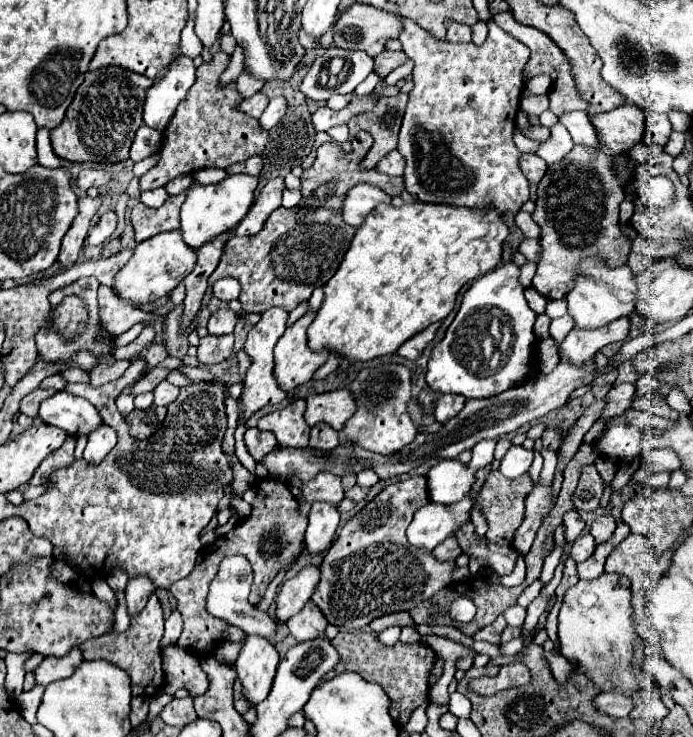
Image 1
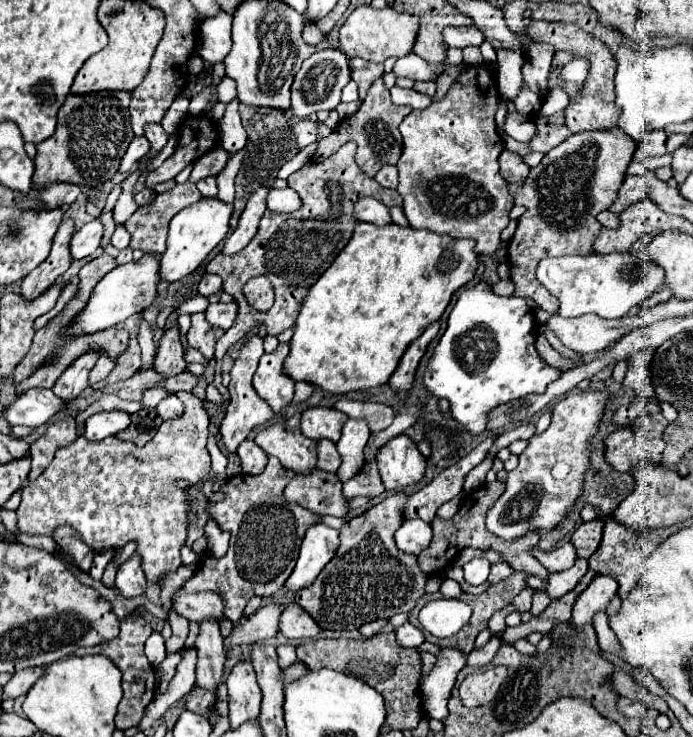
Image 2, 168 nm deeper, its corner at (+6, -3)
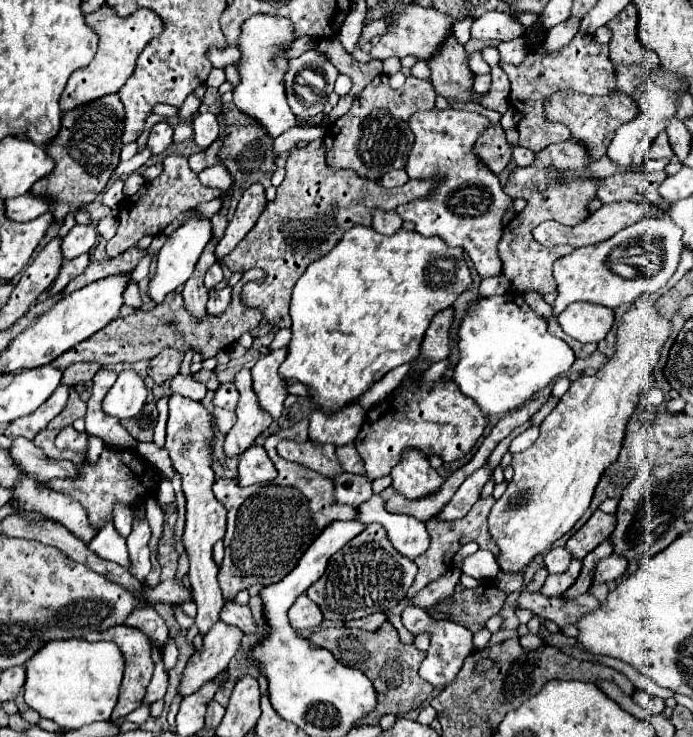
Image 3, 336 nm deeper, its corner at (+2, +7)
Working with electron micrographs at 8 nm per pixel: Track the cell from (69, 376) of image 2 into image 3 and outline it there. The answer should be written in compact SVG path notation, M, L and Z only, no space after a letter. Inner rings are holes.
M59 386L51 398L39 406L31 416L23 416L23 420L15 420L9 424L9 428L5 430L7 438L17 438L17 436L23 436L27 440L33 440L67 404L67 392L69 392L69 386Z

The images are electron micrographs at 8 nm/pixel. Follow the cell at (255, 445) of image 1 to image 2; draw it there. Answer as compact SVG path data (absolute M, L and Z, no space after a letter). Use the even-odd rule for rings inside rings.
M251 438L243 440L237 448L237 454L241 458L241 466L245 474L261 474L267 464L267 452L259 448Z

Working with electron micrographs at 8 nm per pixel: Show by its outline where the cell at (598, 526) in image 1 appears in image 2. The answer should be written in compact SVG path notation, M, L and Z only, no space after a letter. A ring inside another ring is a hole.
M603 520L583 522L571 536L571 542L577 548L577 556L579 558L589 558L601 542L601 534L603 534Z

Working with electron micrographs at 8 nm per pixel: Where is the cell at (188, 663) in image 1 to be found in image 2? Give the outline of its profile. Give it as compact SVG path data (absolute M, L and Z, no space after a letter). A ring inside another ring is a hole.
M195 686L189 694L185 694L185 710L201 714L201 716L207 716L213 700L215 700L215 696L211 692Z

